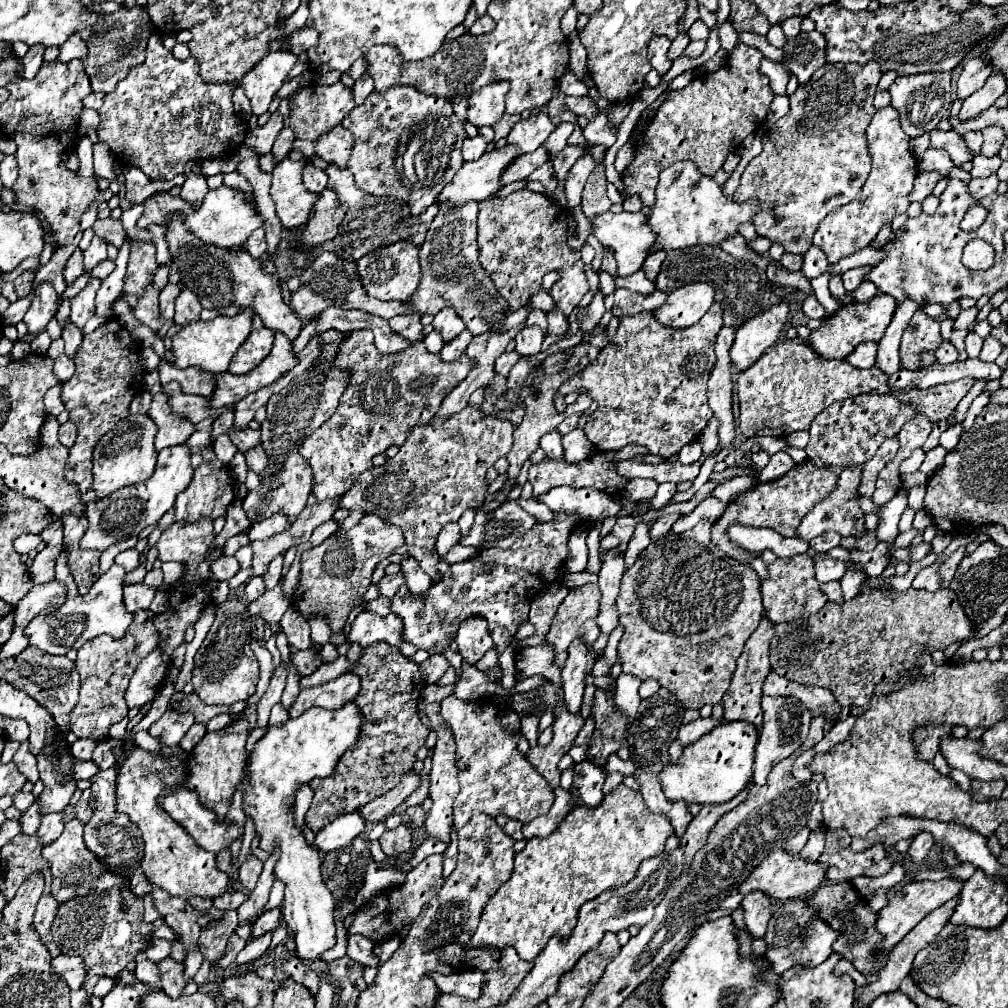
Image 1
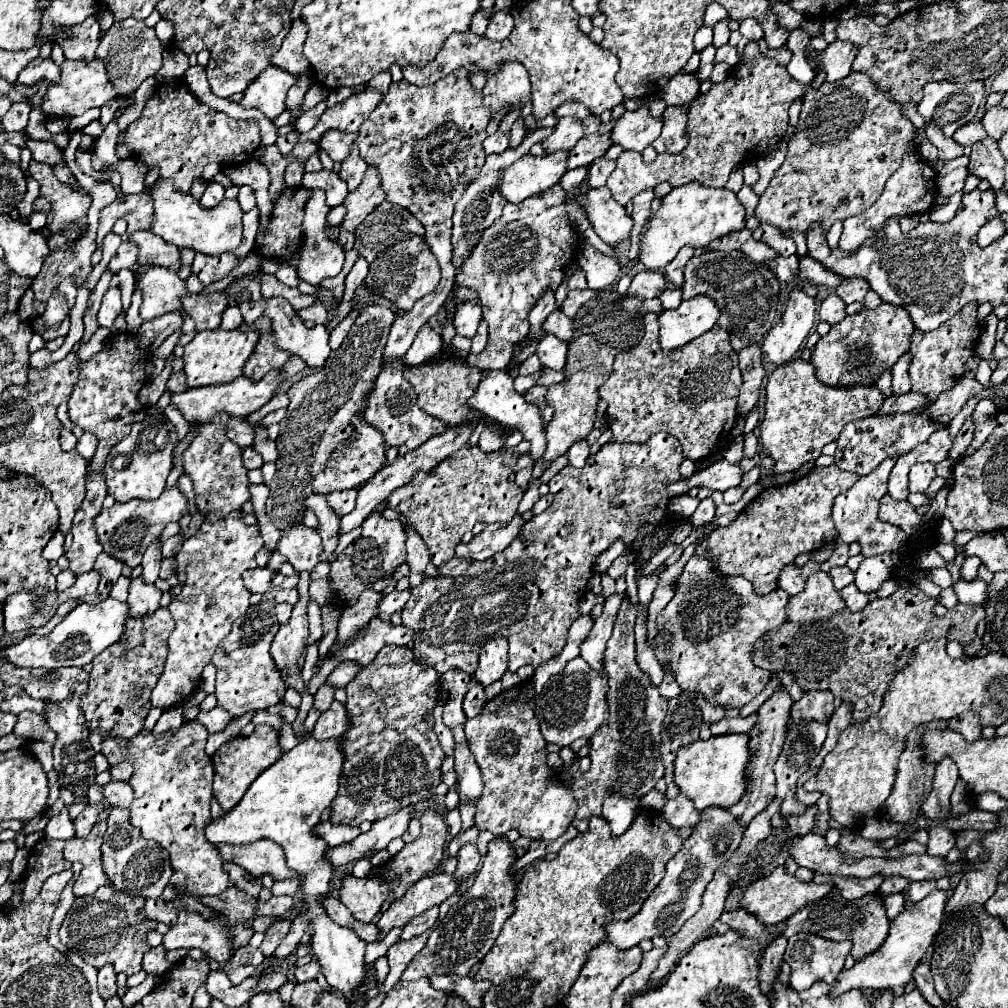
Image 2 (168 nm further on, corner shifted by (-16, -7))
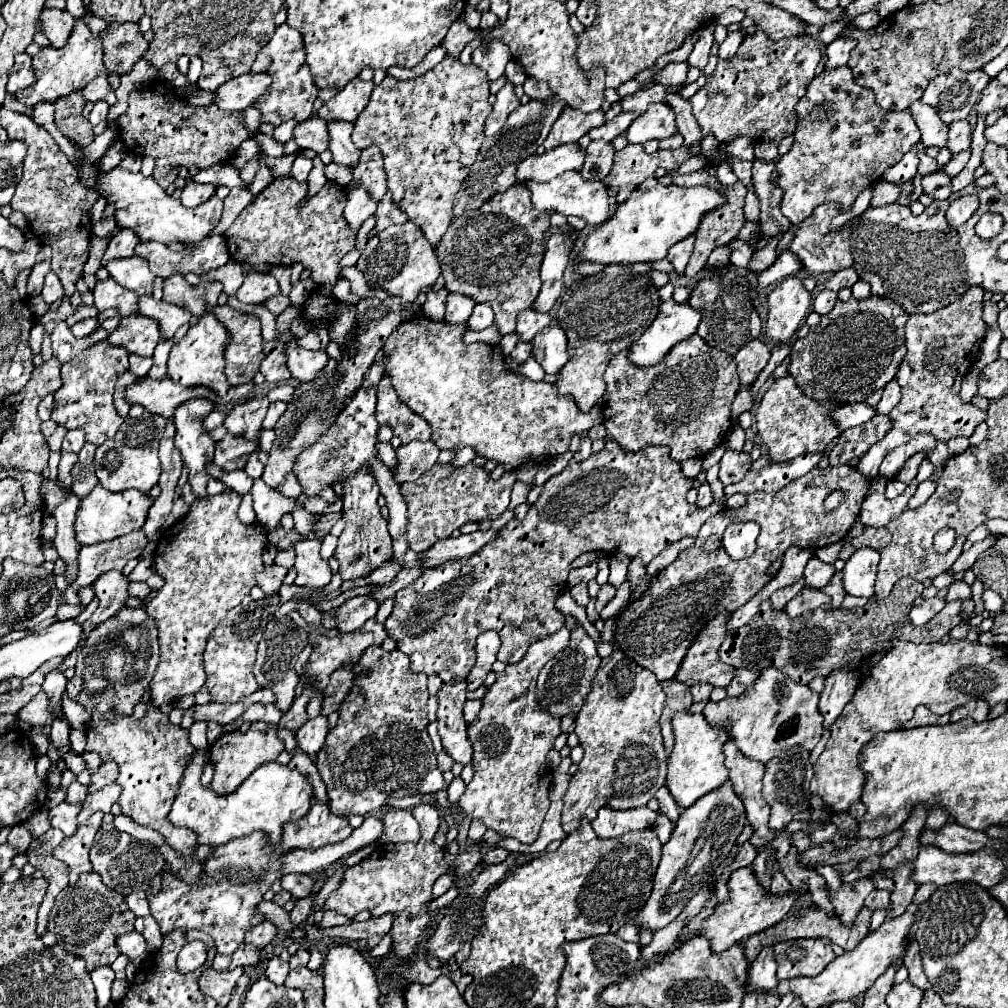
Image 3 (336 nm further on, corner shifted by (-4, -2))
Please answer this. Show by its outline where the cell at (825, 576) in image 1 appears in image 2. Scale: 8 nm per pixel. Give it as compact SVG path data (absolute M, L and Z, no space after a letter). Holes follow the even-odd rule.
M844 565L844 567L832 567L830 571L828 571L828 575L832 577L832 581L834 581L834 587L840 591L842 587L846 587L846 585L850 585L850 583L854 583L854 573Z

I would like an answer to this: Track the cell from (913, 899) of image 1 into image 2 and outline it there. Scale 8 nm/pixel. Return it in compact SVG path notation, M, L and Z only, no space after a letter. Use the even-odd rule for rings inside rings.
M932 891L928 897L924 897L922 901L914 903L910 909L904 909L892 923L890 923L890 933L884 939L884 943L870 955L864 955L862 959L858 959L854 963L854 967L850 969L842 969L836 977L834 987L830 989L832 997L838 997L850 989L900 989L904 987L910 979L912 973L916 969L916 965L920 963L920 959L928 953L930 945L932 945L932 937L934 933L940 929L942 923L942 909L948 901L946 891Z

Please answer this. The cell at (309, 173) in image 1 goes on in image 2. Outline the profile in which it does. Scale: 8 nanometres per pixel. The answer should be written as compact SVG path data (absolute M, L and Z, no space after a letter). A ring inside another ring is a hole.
M318 171L318 173L304 173L302 177L302 185L306 189L324 189L326 191L326 203L328 207L338 207L344 203L348 189L346 183L334 173L334 171Z

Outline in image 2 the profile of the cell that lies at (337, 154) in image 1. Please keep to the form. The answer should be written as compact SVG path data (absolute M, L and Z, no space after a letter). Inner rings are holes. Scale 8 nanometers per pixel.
M332 129L318 139L318 147L326 151L332 161L344 161L348 157L348 151L352 149L354 139L356 139L356 133L342 133Z

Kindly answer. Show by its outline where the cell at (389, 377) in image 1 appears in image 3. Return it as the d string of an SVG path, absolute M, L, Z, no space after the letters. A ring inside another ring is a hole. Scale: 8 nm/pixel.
M388 376L380 380L376 396L378 396L378 402L376 402L378 424L388 424L394 436L400 436L402 444L430 438L428 422L424 422L424 418L420 418L404 402L400 402L396 390L392 390L392 382Z

